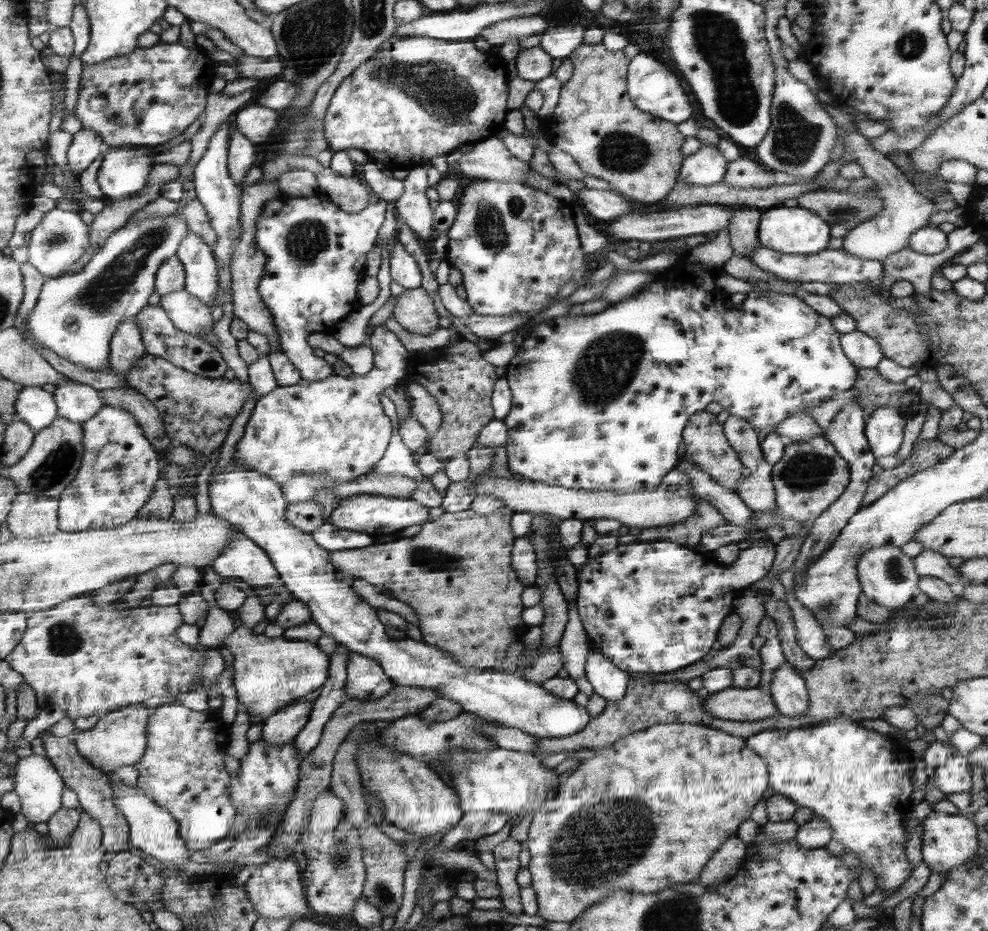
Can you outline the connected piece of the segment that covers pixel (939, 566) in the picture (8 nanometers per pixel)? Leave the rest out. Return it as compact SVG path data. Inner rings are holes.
M922 550L915 558L912 558L912 561L920 577L933 576L949 585L961 584L963 587L969 585L970 582L967 579L958 577L958 572L949 565L947 559L933 550Z

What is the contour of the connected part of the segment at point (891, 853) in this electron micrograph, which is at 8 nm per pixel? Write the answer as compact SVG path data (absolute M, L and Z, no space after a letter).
M845 716L821 721L811 728L761 730L747 736L745 741L747 747L767 761L771 792L785 796L797 807L809 808L816 817L826 820L832 838L843 844L845 853L849 851L859 859L856 870L859 871L865 862L873 870L876 885L883 888L885 897L893 894L911 870L910 862L907 862L906 854L903 854L905 840L901 832L903 814L912 808L909 794L911 770L914 770L914 766L911 758L907 758L907 752L903 752L901 746L893 744L891 758L891 742L885 736L866 730L859 726L857 720Z

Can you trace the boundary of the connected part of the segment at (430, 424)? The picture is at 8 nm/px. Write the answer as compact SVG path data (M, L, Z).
M411 383L406 386L404 392L410 410L415 418L421 423L426 430L426 441L419 450L412 452L412 459L415 462L416 458L428 454L429 443L432 441L432 436L438 432L440 424L442 424L442 412L440 411L439 403L436 398L419 383Z

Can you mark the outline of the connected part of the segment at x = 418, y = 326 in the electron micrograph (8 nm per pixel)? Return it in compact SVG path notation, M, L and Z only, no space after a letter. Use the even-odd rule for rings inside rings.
M420 286L405 289L395 298L391 318L405 330L422 335L431 334L440 327L432 298Z

